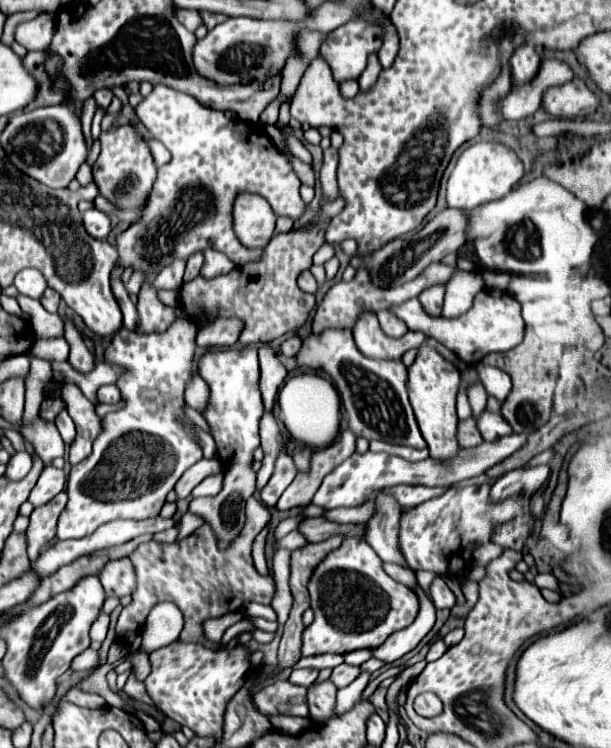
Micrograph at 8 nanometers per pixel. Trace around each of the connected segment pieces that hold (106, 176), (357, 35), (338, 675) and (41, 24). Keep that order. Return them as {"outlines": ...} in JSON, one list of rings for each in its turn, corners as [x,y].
{"outlines":[[[[119,124],[113,130],[101,132],[99,140],[101,152],[93,164],[93,180],[99,188],[99,196],[107,198],[121,210],[143,210],[157,176],[149,144],[135,132],[131,124]]],[[[353,20],[333,30],[321,46],[321,56],[329,62],[337,82],[359,78],[367,66],[367,56],[377,52],[383,42],[383,32],[365,20]]],[[[339,664],[337,668],[333,668],[333,674],[331,674],[330,679],[338,689],[345,688],[347,684],[351,684],[359,676],[359,672],[361,672],[359,666]]],[[[39,14],[37,18],[17,26],[15,40],[31,50],[45,50],[51,44],[53,36],[53,14]]]]}

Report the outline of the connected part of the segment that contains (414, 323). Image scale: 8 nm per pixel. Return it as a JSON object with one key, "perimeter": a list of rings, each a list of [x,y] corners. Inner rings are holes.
{"perimeter":[[[491,288],[481,290],[473,300],[471,310],[457,318],[441,318],[441,316],[431,318],[425,314],[417,298],[407,300],[405,304],[393,306],[389,308],[389,312],[395,312],[399,318],[403,318],[409,328],[421,328],[423,334],[433,336],[437,342],[449,348],[465,364],[477,364],[481,362],[483,356],[491,352],[507,352],[515,348],[523,340],[523,328],[525,328],[519,302],[509,292],[491,290]]]}

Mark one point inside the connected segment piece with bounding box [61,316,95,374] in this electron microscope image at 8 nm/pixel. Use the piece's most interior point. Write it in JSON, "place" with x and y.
{"place":[80,358]}

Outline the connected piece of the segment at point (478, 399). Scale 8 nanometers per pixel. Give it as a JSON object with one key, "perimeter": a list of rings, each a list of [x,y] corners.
{"perimeter":[[[469,386],[469,390],[467,390],[467,396],[469,396],[469,404],[471,404],[473,418],[477,418],[477,416],[479,416],[479,414],[485,410],[487,396],[477,396],[477,386]]]}

